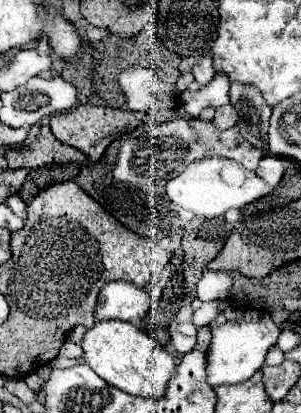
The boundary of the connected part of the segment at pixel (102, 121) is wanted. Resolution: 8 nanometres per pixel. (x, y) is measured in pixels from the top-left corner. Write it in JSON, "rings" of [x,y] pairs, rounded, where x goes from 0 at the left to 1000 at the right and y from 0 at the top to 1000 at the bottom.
{"rings":[[[272,252],[252,257],[226,271],[199,271],[179,276],[166,291],[166,315],[173,324],[199,339],[219,344],[259,363],[272,363],[306,392],[319,383],[332,383],[346,373],[346,363],[359,358],[359,349],[392,334],[412,320],[439,320],[465,295],[478,295],[478,276],[472,271],[432,271],[432,266],[385,266],[365,257],[306,257],[306,252]]]}

